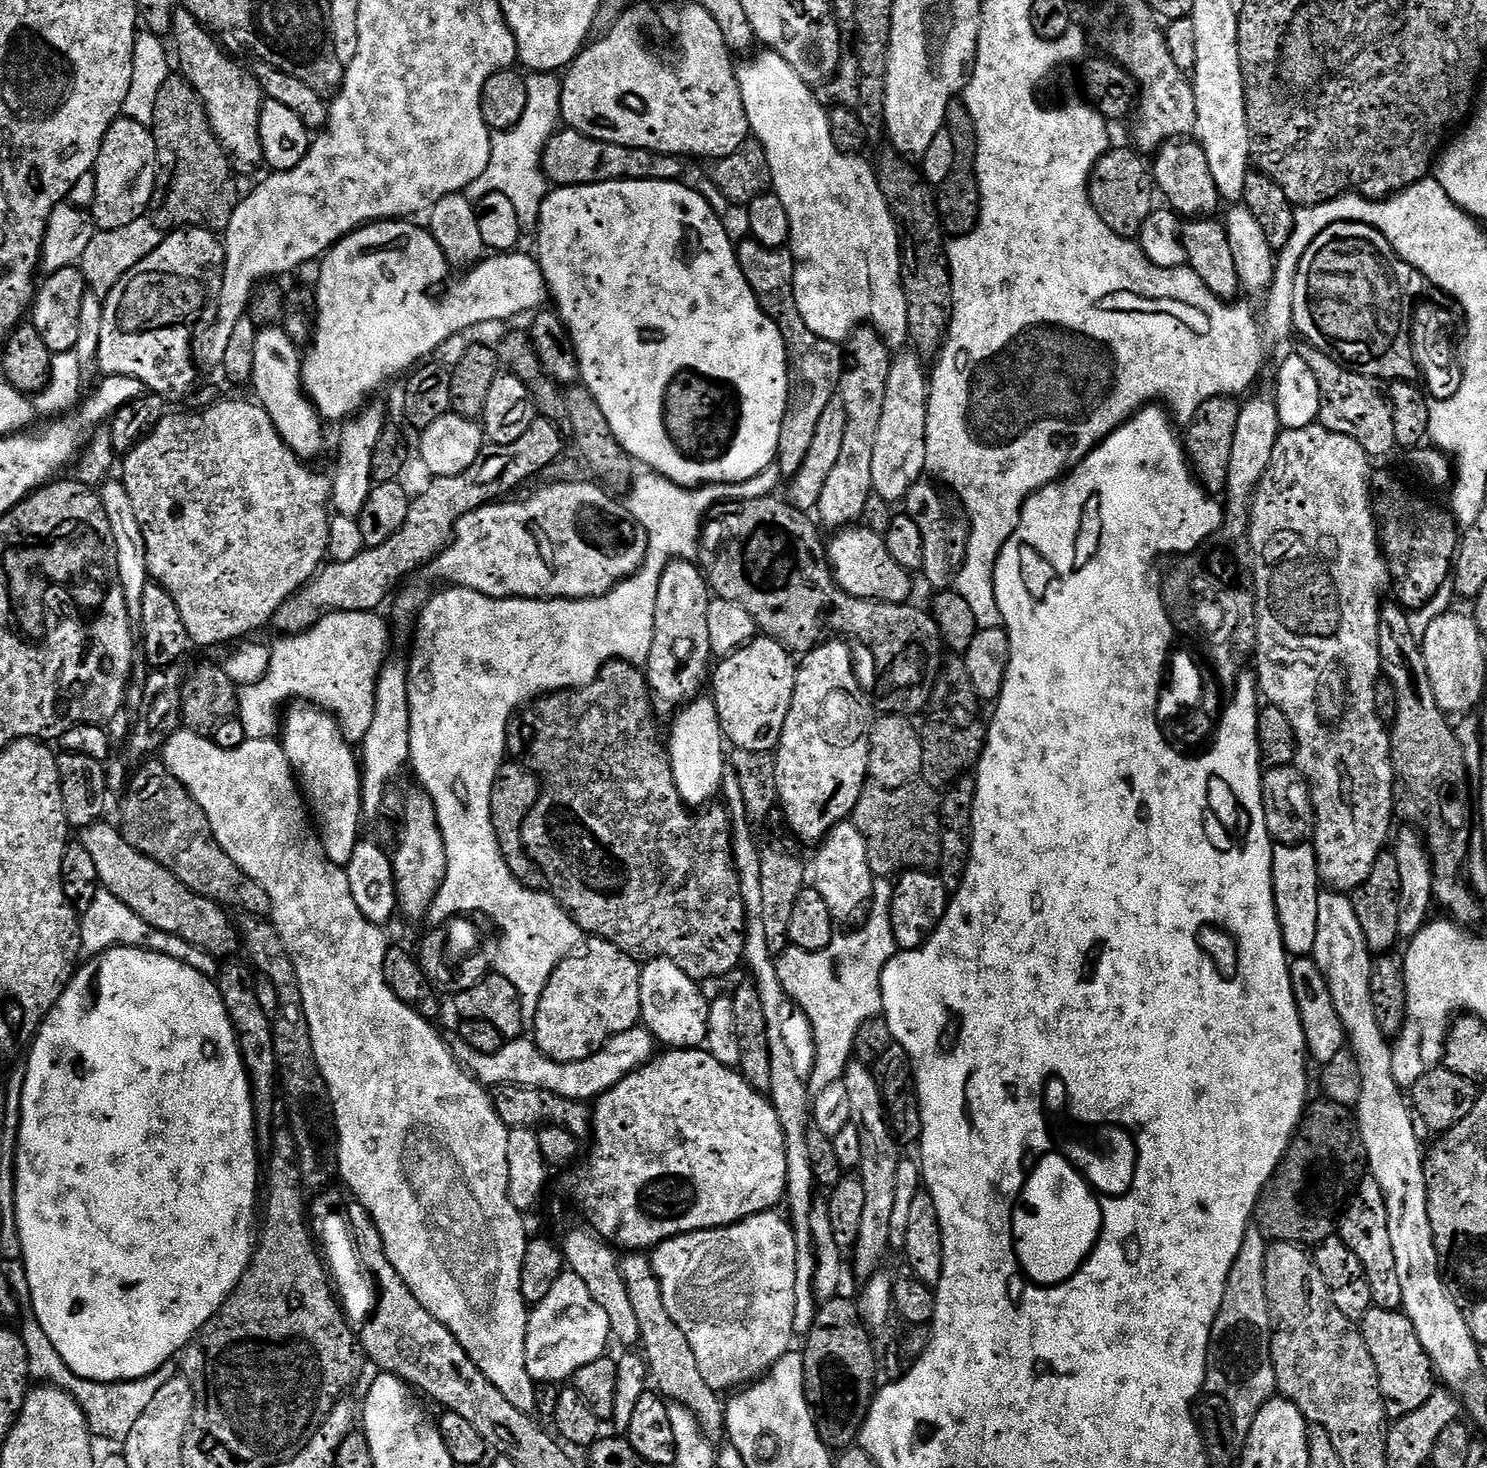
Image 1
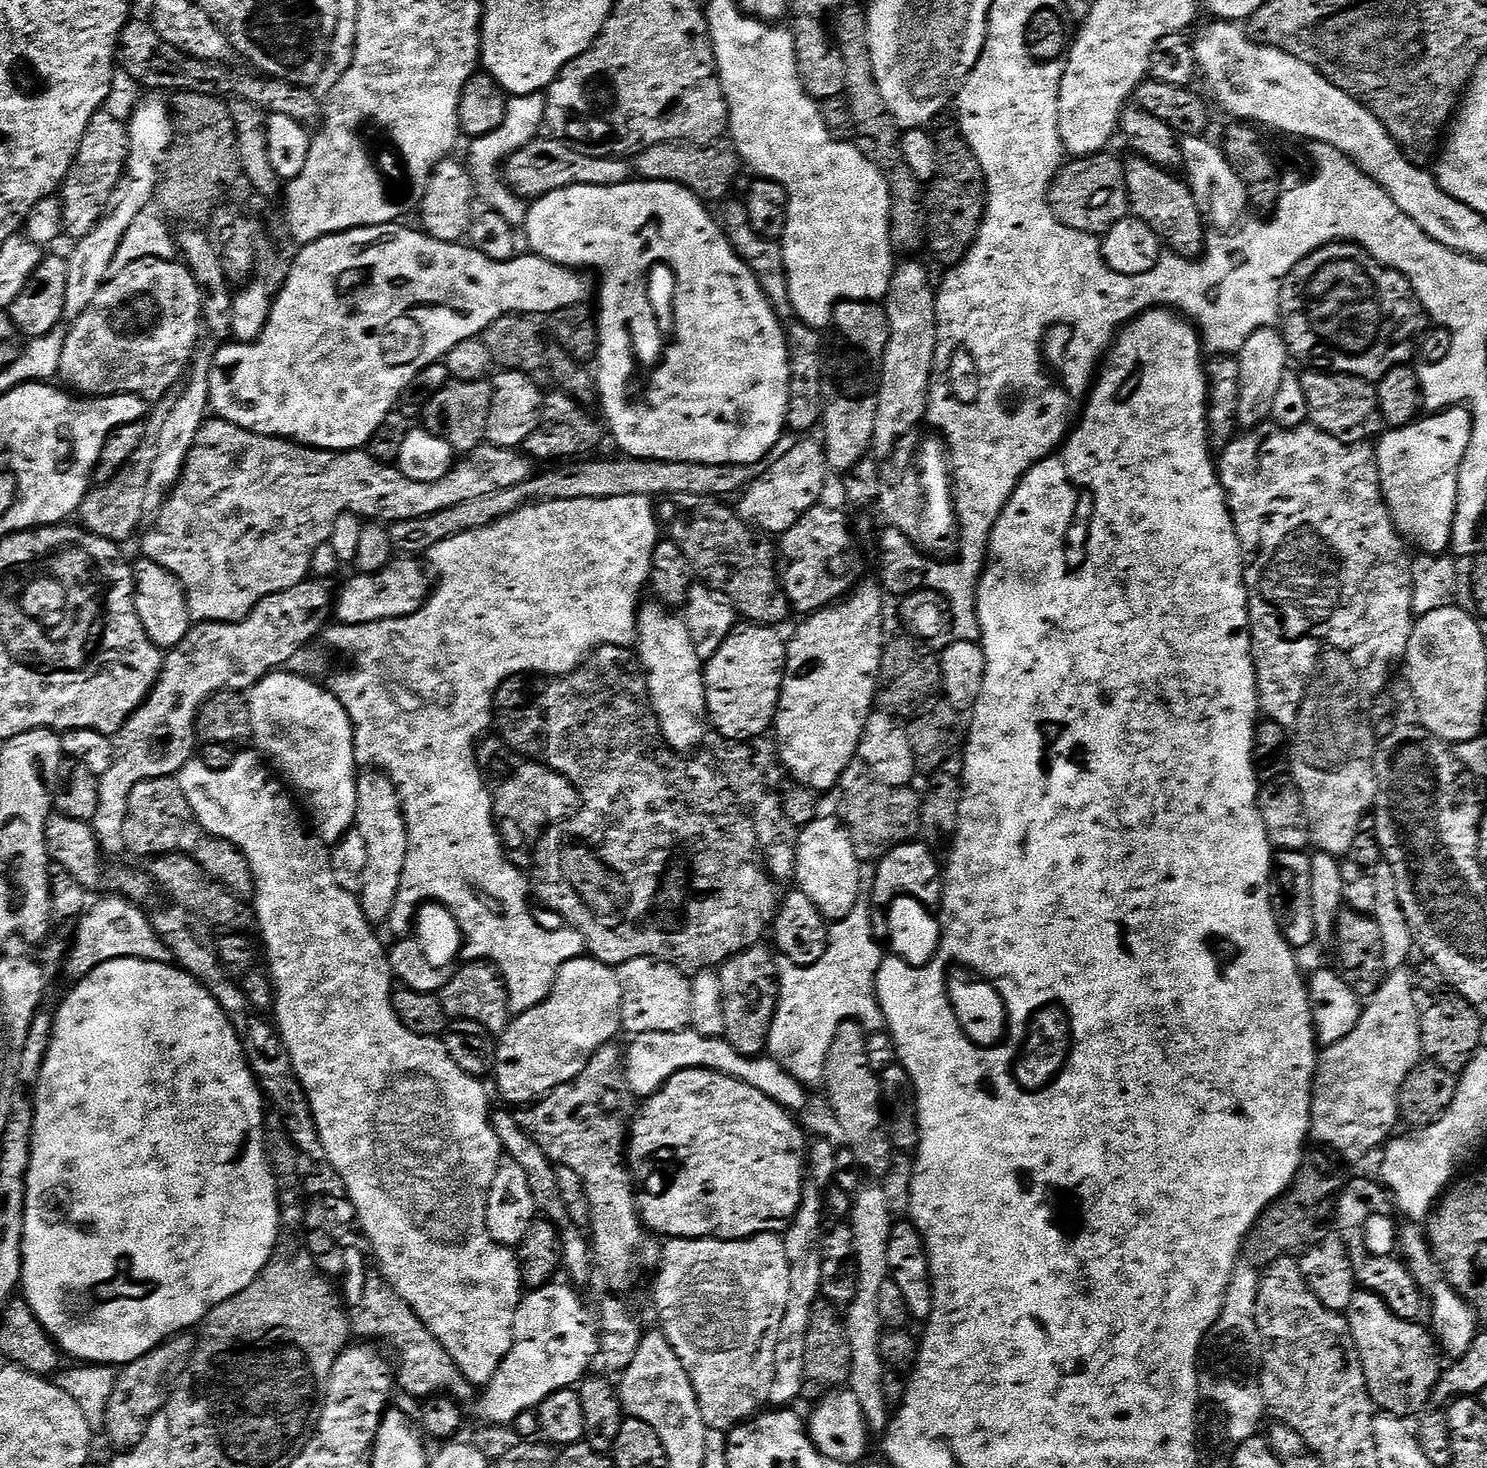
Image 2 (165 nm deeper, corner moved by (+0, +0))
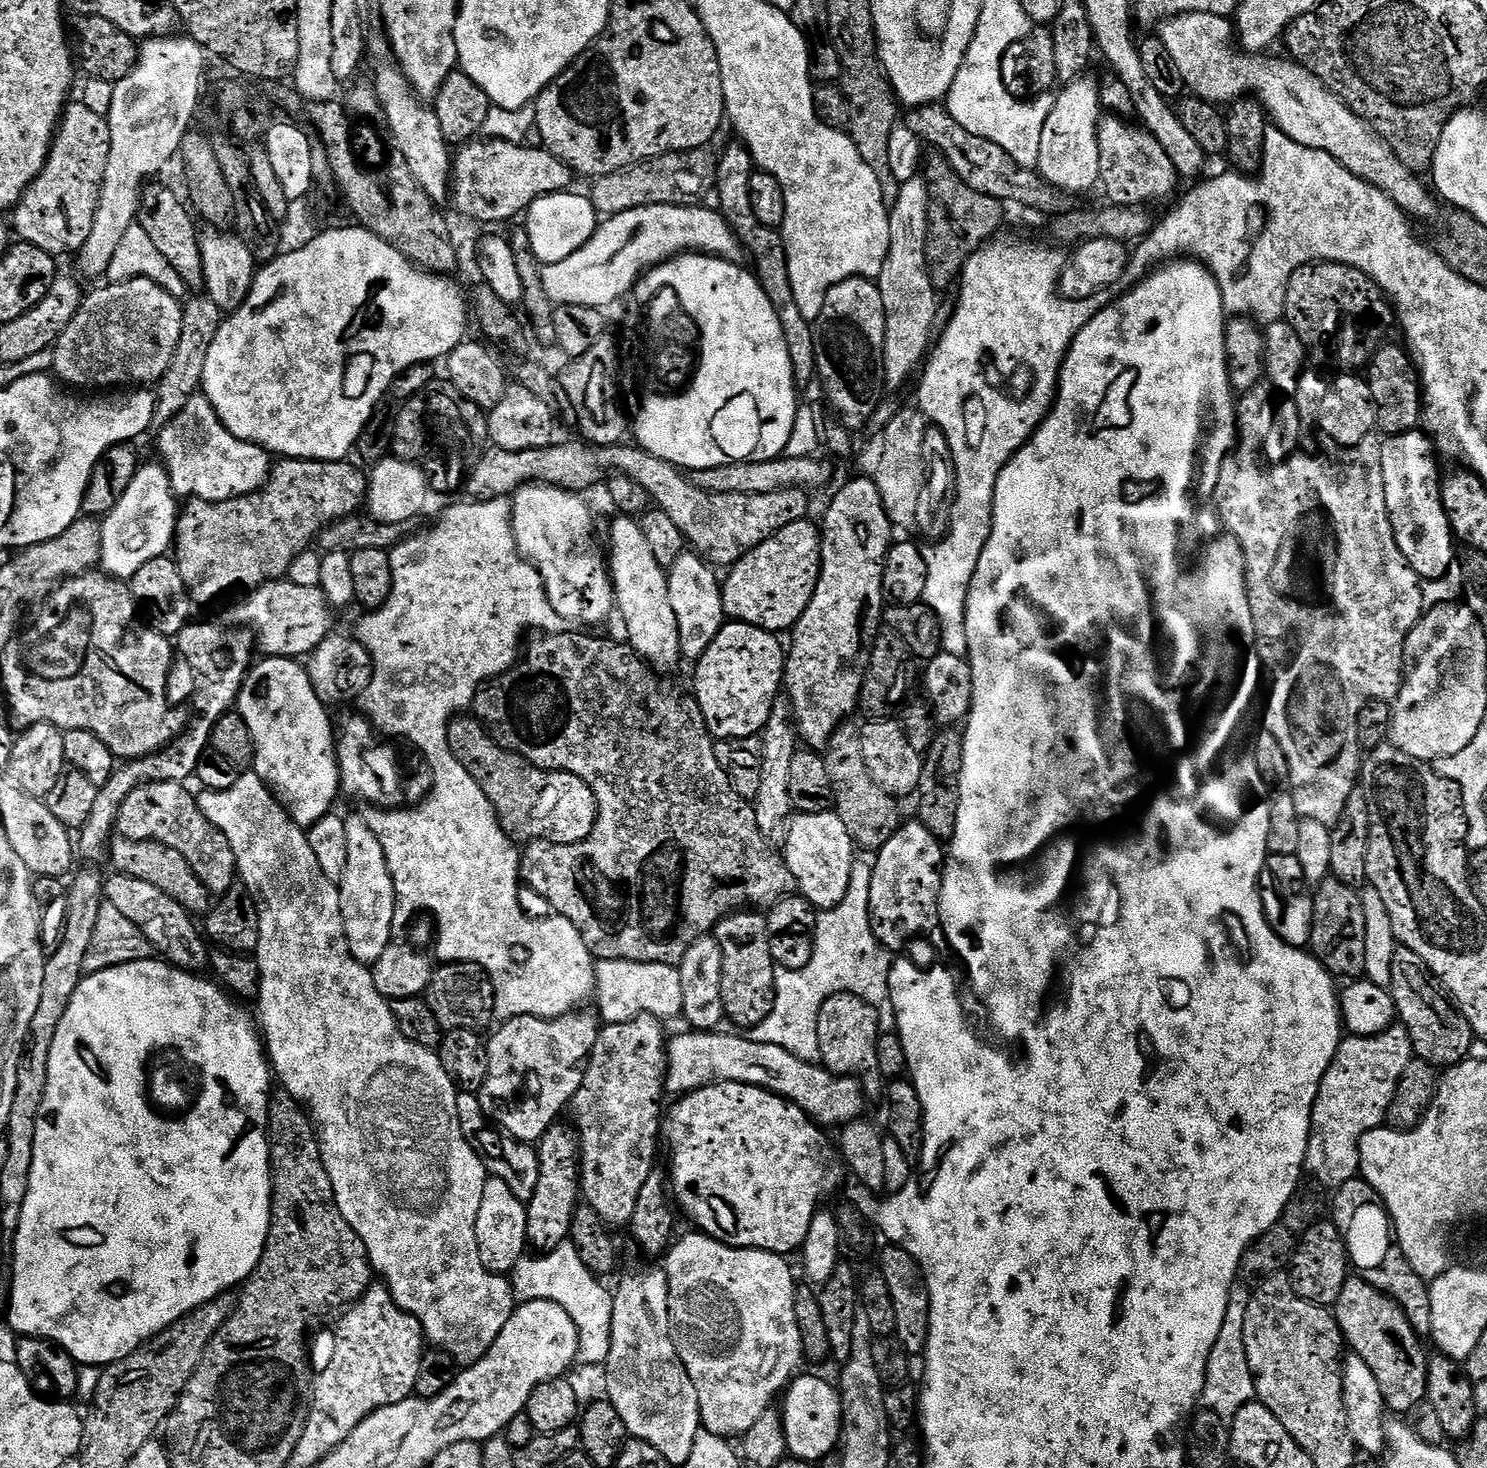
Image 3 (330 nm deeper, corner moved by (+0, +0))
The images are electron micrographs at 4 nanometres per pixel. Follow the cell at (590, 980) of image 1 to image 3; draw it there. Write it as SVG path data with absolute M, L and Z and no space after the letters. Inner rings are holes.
M573 1010L567 1016L554 1020L543 1020L537 1016L519 1016L503 1021L500 1029L487 1041L490 1070L478 1095L484 1107L485 1117L497 1120L499 1127L515 1140L539 1142L548 1128L561 1119L560 1111L571 1105L576 1091L584 1081L584 1070L588 1057L592 1055L596 1040L600 1036L602 1021L595 1011Z

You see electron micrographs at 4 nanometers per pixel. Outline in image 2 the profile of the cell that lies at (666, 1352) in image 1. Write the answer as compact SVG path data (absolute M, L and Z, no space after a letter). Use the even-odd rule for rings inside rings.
M615 1043L602 1046L590 1058L588 1065L570 1082L558 1086L552 1092L541 1096L534 1104L521 1107L515 1118L542 1146L553 1165L570 1166L578 1173L578 1178L586 1186L586 1198L590 1198L592 1223L590 1225L590 1243L595 1267L608 1279L613 1293L628 1294L628 1291L640 1280L640 1247L644 1244L646 1229L640 1218L638 1188L634 1183L634 1172L626 1159L626 1145L630 1140L630 1121L638 1108L637 1097L632 1095L632 1087L624 1073L624 1052L616 1049Z

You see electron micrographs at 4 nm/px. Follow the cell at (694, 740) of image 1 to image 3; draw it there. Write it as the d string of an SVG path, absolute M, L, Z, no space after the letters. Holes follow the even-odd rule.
M623 514L615 517L612 524L612 560L610 556L610 575L612 586L616 594L616 608L618 616L624 619L624 628L628 631L627 643L632 645L643 660L648 661L657 673L665 674L671 668L682 664L680 655L680 635L678 634L678 618L674 618L674 606L670 606L670 590L668 589L668 574L666 569L658 566L653 551L650 550L650 542L646 534L642 534L642 526L639 519Z

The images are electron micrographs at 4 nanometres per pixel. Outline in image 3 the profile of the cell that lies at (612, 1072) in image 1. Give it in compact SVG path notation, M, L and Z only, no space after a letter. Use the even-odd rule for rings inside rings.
M684 1030L681 1036L676 1036L673 1040L671 1037L667 1041L668 1072L664 1076L664 1087L669 1093L687 1094L711 1084L738 1082L753 1084L773 1092L775 1096L784 1097L788 1103L796 1104L821 1126L843 1126L865 1115L864 1085L854 1077L836 1076L819 1063L803 1060L782 1050L782 1046L754 1042L747 1035L731 1036L724 1031Z

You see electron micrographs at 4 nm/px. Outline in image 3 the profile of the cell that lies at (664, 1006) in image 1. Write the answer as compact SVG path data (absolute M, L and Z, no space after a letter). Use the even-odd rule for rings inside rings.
M602 960L596 964L596 986L594 1000L600 1003L598 1015L604 1024L621 1024L639 1016L657 1016L662 1022L668 1022L671 1016L682 1013L682 978L679 967L670 964L647 964L629 960Z

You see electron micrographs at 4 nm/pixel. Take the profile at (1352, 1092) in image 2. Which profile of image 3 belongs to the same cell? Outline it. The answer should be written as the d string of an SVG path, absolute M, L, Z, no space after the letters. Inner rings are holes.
M1393 1026L1377 1036L1345 1035L1341 1039L1338 1050L1326 1070L1312 1107L1312 1129L1308 1139L1308 1149L1304 1159L1305 1169L1310 1173L1317 1185L1328 1190L1340 1188L1358 1176L1360 1171L1360 1143L1370 1130L1381 1127L1385 1123L1388 1107L1394 1098L1394 1090L1398 1086L1398 1078L1402 1078L1402 1070L1414 1058L1411 1040L1403 1026Z

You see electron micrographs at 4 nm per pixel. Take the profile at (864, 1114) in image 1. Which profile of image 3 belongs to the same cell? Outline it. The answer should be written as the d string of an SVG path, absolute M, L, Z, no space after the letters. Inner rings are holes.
M849 992L834 994L818 1014L819 1063L836 1076L852 1076L864 1085L869 1097L885 1091L886 1081L878 1070L880 1019L876 1008Z

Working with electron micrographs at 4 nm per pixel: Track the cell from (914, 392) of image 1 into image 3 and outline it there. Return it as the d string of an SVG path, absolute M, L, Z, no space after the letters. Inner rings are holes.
M917 175L901 183L899 196L889 209L890 250L876 278L886 310L886 342L884 343L885 387L902 387L925 361L932 346L936 328L936 289L930 282L926 262L928 241L929 190L926 178Z

